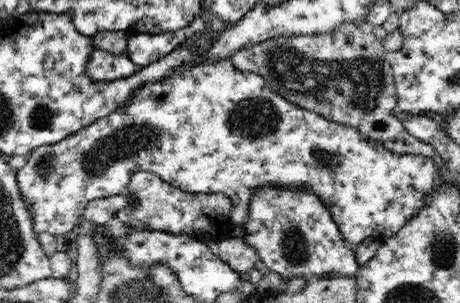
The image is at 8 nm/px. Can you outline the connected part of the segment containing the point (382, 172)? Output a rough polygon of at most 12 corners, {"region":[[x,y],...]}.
{"region":[[231,59],[173,68],[16,172],[66,234],[138,171],[312,189],[353,247],[444,181]]}

